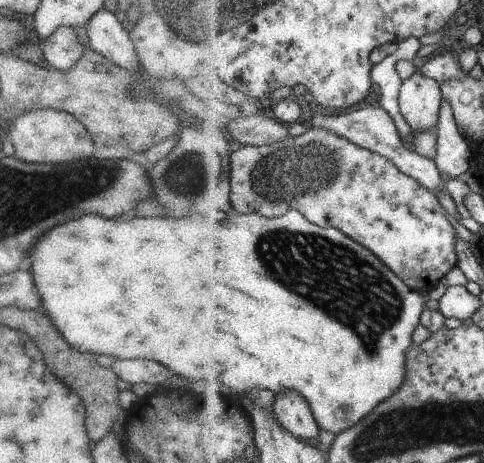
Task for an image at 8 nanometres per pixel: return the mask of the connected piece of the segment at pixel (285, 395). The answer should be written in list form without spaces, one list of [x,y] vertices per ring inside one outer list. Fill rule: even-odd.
[[[282,392],[278,396],[278,404],[275,404],[275,412],[279,414],[279,422],[295,436],[318,442],[322,429],[308,400],[300,392]]]

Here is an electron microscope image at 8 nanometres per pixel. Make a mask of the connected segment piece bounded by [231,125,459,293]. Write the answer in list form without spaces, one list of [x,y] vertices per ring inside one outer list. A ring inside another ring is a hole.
[[[308,125],[308,131],[302,136],[289,137],[276,145],[237,147],[234,165],[234,189],[231,194],[234,207],[262,214],[266,218],[279,218],[293,209],[300,210],[320,228],[338,228],[371,249],[410,288],[422,293],[432,292],[440,282],[458,278],[456,226],[448,218],[446,208],[436,193],[403,172],[387,157],[360,147],[329,129]]]

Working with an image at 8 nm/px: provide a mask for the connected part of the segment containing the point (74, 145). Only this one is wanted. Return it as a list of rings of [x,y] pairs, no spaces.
[[[52,109],[32,110],[19,116],[10,124],[8,138],[14,145],[13,156],[34,164],[68,164],[76,160],[90,158],[94,154],[94,144],[84,124],[72,114]]]

